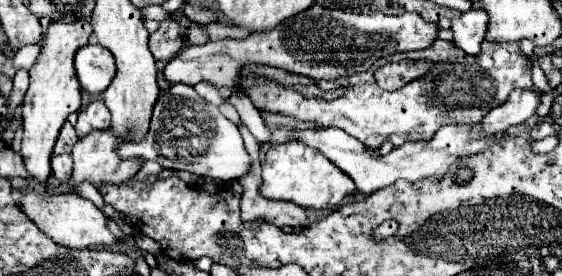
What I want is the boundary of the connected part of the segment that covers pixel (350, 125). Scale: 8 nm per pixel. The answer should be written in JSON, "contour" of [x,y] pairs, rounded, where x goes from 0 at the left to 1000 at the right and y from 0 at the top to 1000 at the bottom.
{"contour":[[[778,145],[763,174],[749,181],[746,203],[756,203],[756,217],[767,217],[774,246],[756,283],[735,290],[724,312],[717,312],[706,333],[685,333],[671,312],[664,261],[667,246],[681,239],[685,217],[667,225],[660,254],[614,275],[603,290],[571,290],[564,297],[575,326],[596,326],[614,319],[614,341],[600,362],[575,370],[571,355],[500,355],[496,333],[472,333],[472,297],[457,283],[429,290],[429,326],[440,312],[440,341],[450,362],[457,391],[496,406],[507,420],[521,420],[532,435],[557,435],[568,457],[600,457],[614,471],[617,486],[632,493],[639,514],[646,514],[657,543],[674,543],[681,514],[699,514],[703,536],[717,529],[721,514],[742,514],[760,507],[774,493],[774,471],[799,449],[831,449],[831,442],[856,442],[856,428],[877,399],[881,384],[891,384],[902,370],[909,326],[931,319],[931,326],[959,326],[952,319],[945,290],[945,246],[948,217],[931,196],[923,174],[923,152],[913,159],[884,159],[884,152],[859,152],[852,203],[835,203],[824,181],[817,181],[806,152]]]}

